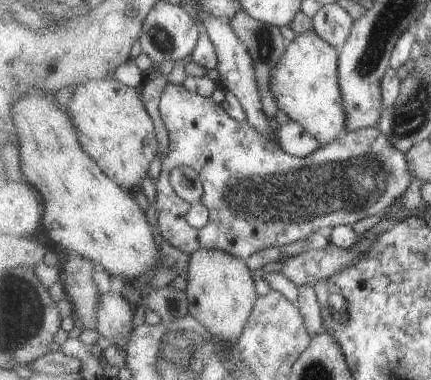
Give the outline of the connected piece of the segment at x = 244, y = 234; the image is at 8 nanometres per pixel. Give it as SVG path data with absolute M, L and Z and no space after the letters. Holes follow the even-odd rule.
M183 83L167 86L161 98L161 114L170 135L170 144L156 184L158 231L171 246L188 255L199 252L201 248L213 248L247 260L257 252L299 242L320 229L329 231L341 224L352 225L394 206L395 202L403 199L414 178L407 154L395 148L385 130L379 126L349 132L339 140L323 145L310 156L299 158L285 152L275 140L263 136L263 132L259 132L259 128L251 122L233 120L221 104L189 92ZM180 166L194 169L204 187L200 201L208 208L209 220L199 230L187 222L191 203L177 196L169 180L169 174Z

